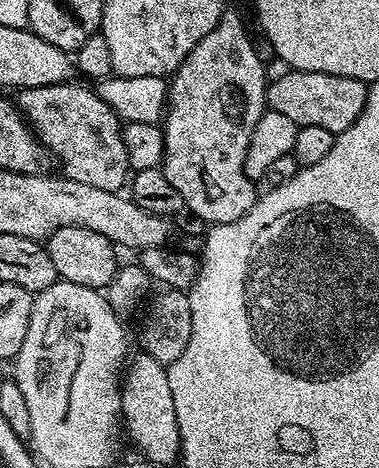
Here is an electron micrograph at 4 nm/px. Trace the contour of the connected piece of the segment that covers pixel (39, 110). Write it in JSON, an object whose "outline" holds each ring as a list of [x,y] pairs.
{"outline":[[[63,81],[60,85],[18,90],[17,108],[30,125],[31,132],[43,144],[44,150],[54,160],[55,157],[59,160],[59,165],[63,168],[60,169],[62,176],[77,183],[85,183],[88,187],[101,187],[101,191],[120,192],[128,184],[129,166],[119,116],[99,97],[98,92],[90,84],[87,84],[88,86],[75,84]]]}

